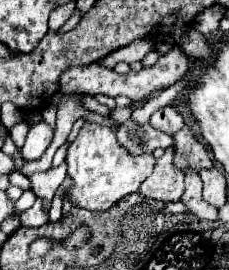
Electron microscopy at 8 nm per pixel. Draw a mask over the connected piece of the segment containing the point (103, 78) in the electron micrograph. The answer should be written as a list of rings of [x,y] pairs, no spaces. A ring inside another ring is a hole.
[[[174,44],[170,48],[170,52],[166,52],[164,56],[160,56],[160,60],[150,66],[150,68],[142,68],[140,72],[128,72],[128,74],[118,74],[114,70],[102,68],[98,64],[90,64],[90,66],[74,66],[70,70],[66,70],[66,74],[62,74],[62,86],[60,86],[60,94],[68,94],[68,92],[80,92],[80,94],[108,94],[108,96],[128,96],[130,100],[138,100],[138,98],[146,98],[148,94],[156,92],[156,90],[164,90],[168,86],[172,86],[174,82],[182,80],[186,76],[190,68],[190,56],[178,46]]]

